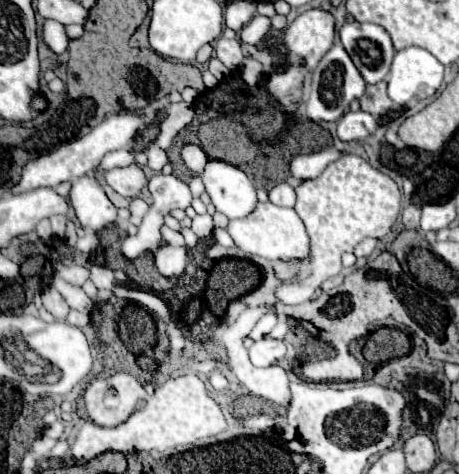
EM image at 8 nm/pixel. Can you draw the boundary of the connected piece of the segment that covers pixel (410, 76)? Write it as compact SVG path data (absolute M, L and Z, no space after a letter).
M409 46L395 52L387 84L395 104L431 98L443 82L443 64L427 50Z

